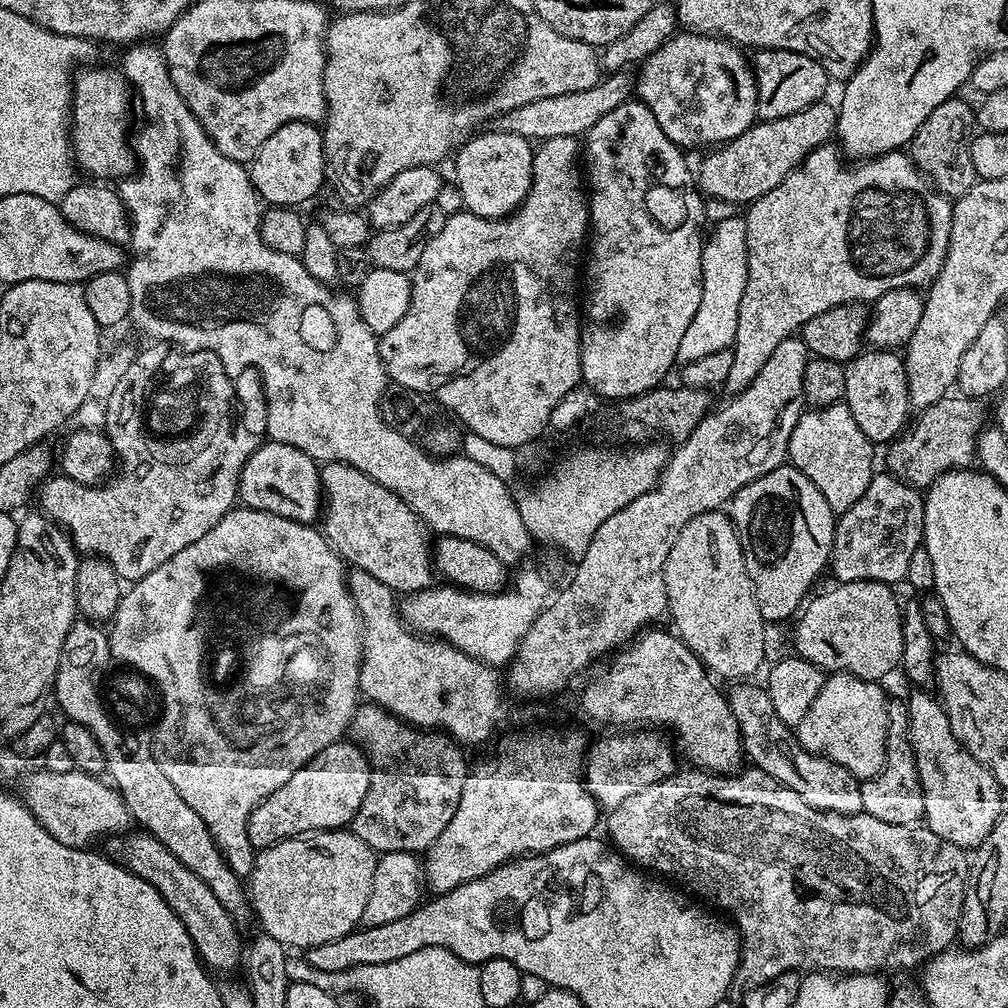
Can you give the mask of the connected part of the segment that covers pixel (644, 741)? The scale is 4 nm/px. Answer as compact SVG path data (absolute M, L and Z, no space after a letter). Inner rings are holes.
M628 730L625 736L612 736L609 740L600 740L589 747L586 752L586 763L582 769L582 779L588 786L601 809L611 810L622 806L626 798L634 798L646 786L669 779L677 771L677 753L667 735L656 730ZM664 735L664 736L659 736ZM668 740L669 744L668 745ZM672 748L673 752L672 753Z

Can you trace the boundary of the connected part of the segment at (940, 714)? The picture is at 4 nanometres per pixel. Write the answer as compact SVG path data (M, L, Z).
M912 690L906 696L908 705L908 721L910 722L910 746L914 746L914 754L918 762L918 778L924 791L923 823L938 838L946 838L946 842L954 842L962 850L975 850L981 842L994 830L994 822L998 822L1001 812L1005 811L1005 793L1001 792L994 774L982 762L978 762L964 749L960 737L950 730L950 718L944 713L944 705L931 691Z

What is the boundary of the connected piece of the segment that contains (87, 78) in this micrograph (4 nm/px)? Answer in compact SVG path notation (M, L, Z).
M92 66L81 67L72 82L72 154L81 173L89 172L92 175L89 177L100 182L116 182L131 176L138 167L136 154L130 143L130 128L128 132L128 107L131 104L133 107L134 96L128 79L119 67L88 67Z

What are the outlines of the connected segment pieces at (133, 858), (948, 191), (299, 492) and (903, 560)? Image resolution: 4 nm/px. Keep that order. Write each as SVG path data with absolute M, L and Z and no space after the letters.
M142 830L137 833L131 833L124 844L128 870L158 890L163 900L186 927L201 961L211 971L228 972L235 967L238 968L244 944L242 940L240 942L237 932L239 929L232 915L222 906L222 902L218 901L210 886L202 882L188 866L183 866L162 842Z
M960 99L947 100L942 102L942 106L935 108L931 112L930 118L926 118L926 122L922 122L922 126L918 126L910 145L910 155L912 161L916 163L916 167L928 177L939 191L949 198L958 198L962 194L966 194L966 190L975 186L978 179L974 170L974 158L970 156L974 132L974 108L973 105L970 106L966 101Z
M277 440L253 447L248 461L240 471L238 500L245 508L262 510L278 518L290 518L294 522L315 525L322 512L320 468L302 450L286 446Z
M887 470L877 471L866 494L854 506L839 513L832 539L830 572L839 583L882 582L889 586L903 581L910 557L924 543L924 496L921 489L902 482Z

